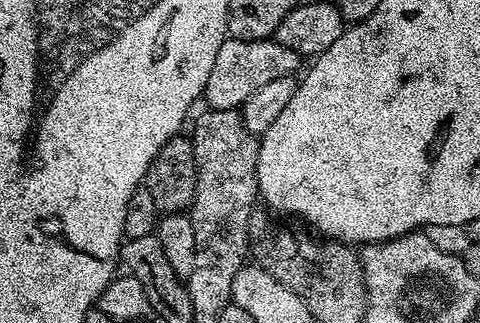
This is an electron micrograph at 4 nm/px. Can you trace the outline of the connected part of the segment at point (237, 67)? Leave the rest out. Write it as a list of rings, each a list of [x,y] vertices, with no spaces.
[[[226,37],[225,42],[215,55],[215,65],[211,76],[207,76],[204,105],[211,110],[237,110],[241,108],[255,91],[279,77],[294,73],[299,56],[291,48],[283,48],[276,40],[252,42]]]

